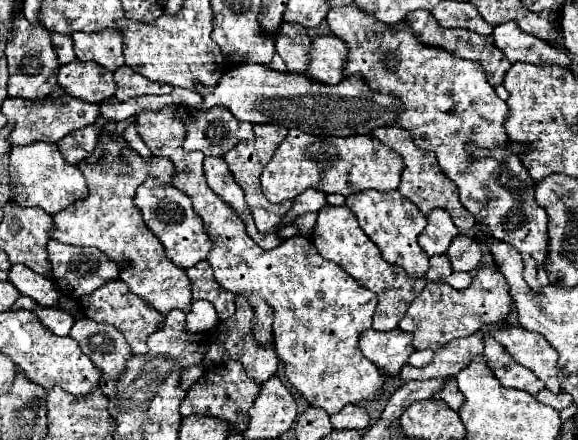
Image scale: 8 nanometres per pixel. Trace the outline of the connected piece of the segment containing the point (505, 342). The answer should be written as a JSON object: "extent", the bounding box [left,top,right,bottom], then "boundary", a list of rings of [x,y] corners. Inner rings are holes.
{"extent":[492,326,562,394],"boundary":[[[504,326],[498,330],[492,330],[492,336],[496,338],[496,342],[504,346],[504,350],[508,350],[508,354],[518,364],[532,370],[536,378],[544,382],[546,390],[550,390],[552,394],[562,392],[560,390],[562,374],[558,372],[558,366],[556,366],[558,352],[550,346],[550,342],[544,336],[536,332],[528,332],[518,326]]]}

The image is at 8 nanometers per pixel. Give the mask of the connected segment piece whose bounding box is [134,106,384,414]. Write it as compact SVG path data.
M166 106L158 112L152 110L142 110L136 114L136 130L144 144L152 150L154 156L160 158L170 158L172 164L176 166L176 182L172 182L174 188L190 196L192 206L196 214L204 222L204 230L208 238L212 240L212 250L208 252L208 264L214 270L214 278L222 288L234 292L234 294L244 294L244 296L260 296L264 298L272 308L274 308L274 336L276 336L276 354L284 366L284 374L288 382L304 396L304 400L310 406L324 408L328 414L336 414L340 408L346 404L358 404L360 400L372 400L376 394L382 390L384 378L380 376L380 370L364 358L364 354L358 348L358 338L364 330L372 326L372 314L376 310L378 298L366 288L360 288L360 284L354 282L350 274L340 270L334 262L328 262L322 258L310 238L304 236L294 236L282 242L280 246L272 250L262 250L252 242L252 238L246 234L244 222L234 214L226 202L222 202L206 184L204 178L204 154L202 152L184 152L184 124L180 122L180 116L176 114L176 106Z

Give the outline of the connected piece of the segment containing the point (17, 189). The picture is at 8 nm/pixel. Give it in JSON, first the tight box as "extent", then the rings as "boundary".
{"extent":[10,142,86,216],"boundary":[[[30,142],[28,146],[12,146],[10,152],[10,198],[18,206],[38,206],[50,216],[64,210],[72,202],[86,198],[86,180],[78,166],[68,164],[56,144]]]}

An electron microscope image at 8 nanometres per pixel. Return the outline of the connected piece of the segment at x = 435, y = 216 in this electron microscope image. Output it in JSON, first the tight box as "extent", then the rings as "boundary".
{"extent":[418,208,458,256],"boundary":[[[436,208],[428,214],[428,226],[418,236],[418,244],[422,246],[426,256],[444,254],[454,236],[458,236],[458,230],[456,230],[452,218],[448,218],[446,210]]]}

